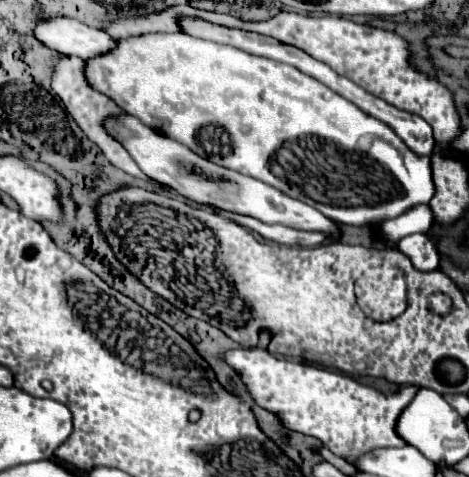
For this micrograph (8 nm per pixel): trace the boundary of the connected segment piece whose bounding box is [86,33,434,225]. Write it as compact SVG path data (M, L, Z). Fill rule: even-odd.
M148 33L148 35L142 35L142 37L118 39L118 45L114 49L110 49L110 53L104 53L102 57L94 57L94 59L86 61L86 79L90 81L90 85L94 85L94 89L98 89L100 93L106 93L106 97L112 97L112 101L124 113L138 117L148 127L170 135L172 139L184 143L188 149L192 149L200 157L208 157L216 165L222 165L222 167L234 169L238 173L250 175L254 179L260 179L260 181L280 189L282 193L286 193L286 195L290 195L294 199L306 201L310 207L318 209L322 215L328 213L328 217L334 223L342 223L342 225L378 223L378 221L384 221L384 219L398 217L400 213L404 213L406 209L410 209L410 207L414 207L418 203L428 203L432 199L432 195L434 195L434 183L432 183L432 171L430 171L430 159L428 157L414 155L396 137L396 133L390 131L388 125L384 125L382 121L378 121L378 119L366 115L364 111L356 109L354 103L350 103L342 95L334 93L332 89L328 89L326 85L316 81L314 77L304 75L302 71L298 71L292 65L278 63L278 61L272 61L272 59L266 59L266 57L256 57L256 55L250 55L250 53L246 53L242 49L236 49L236 47L230 47L230 45L222 45L222 43L214 43L214 41L206 41L206 39L198 39L198 37L190 37L186 33Z

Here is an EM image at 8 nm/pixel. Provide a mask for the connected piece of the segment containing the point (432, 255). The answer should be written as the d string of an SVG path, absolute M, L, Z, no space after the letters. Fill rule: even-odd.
M418 233L408 235L399 240L395 246L404 255L408 255L414 267L420 271L436 271L440 265L438 251L426 235L418 235Z

